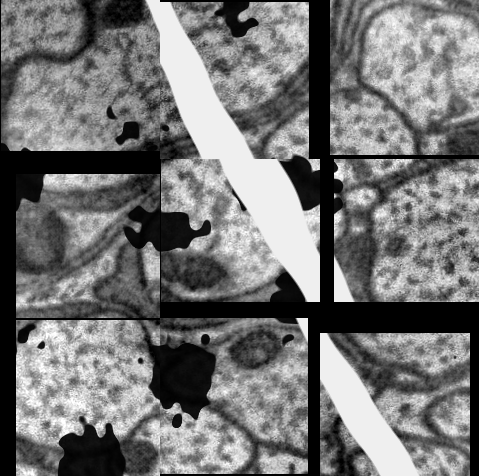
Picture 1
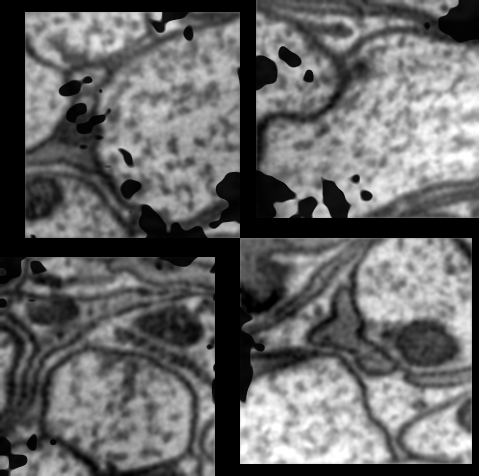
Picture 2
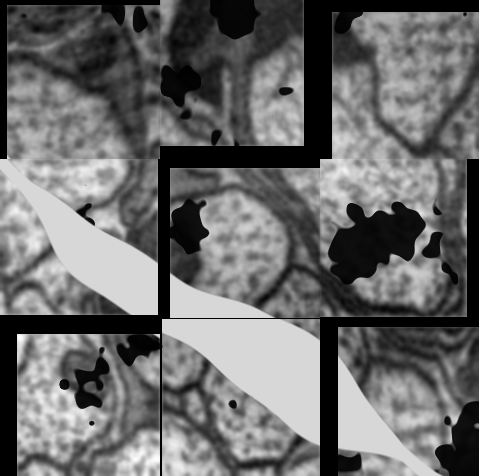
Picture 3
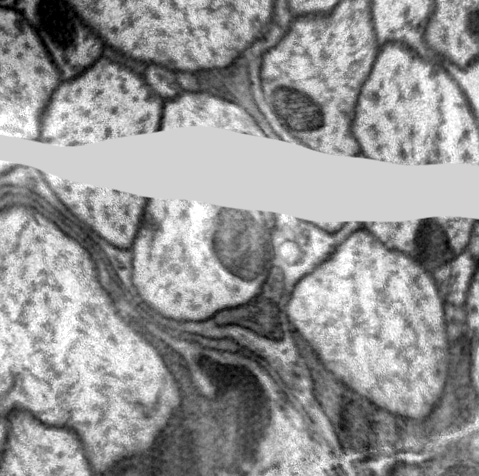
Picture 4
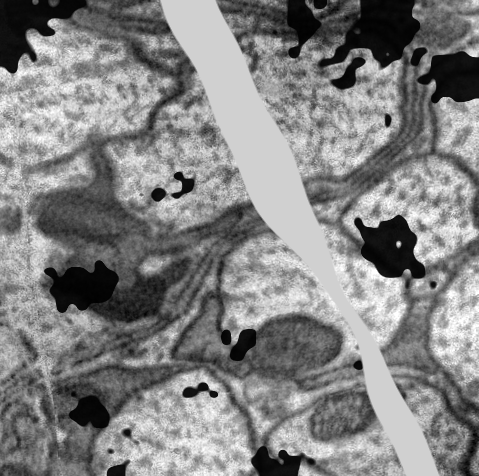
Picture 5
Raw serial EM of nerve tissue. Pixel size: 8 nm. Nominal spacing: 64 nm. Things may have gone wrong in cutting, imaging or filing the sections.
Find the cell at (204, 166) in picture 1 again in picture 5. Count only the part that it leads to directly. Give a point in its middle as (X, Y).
(300, 308)

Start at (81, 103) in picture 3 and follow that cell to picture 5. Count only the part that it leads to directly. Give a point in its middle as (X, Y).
(173, 449)

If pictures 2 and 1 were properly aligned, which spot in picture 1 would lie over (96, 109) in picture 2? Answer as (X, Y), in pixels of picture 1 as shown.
(377, 230)

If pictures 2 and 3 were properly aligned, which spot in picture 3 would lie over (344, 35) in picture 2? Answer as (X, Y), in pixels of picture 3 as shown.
(454, 131)

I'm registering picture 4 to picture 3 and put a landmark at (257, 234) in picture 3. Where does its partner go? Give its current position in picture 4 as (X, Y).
(167, 283)

